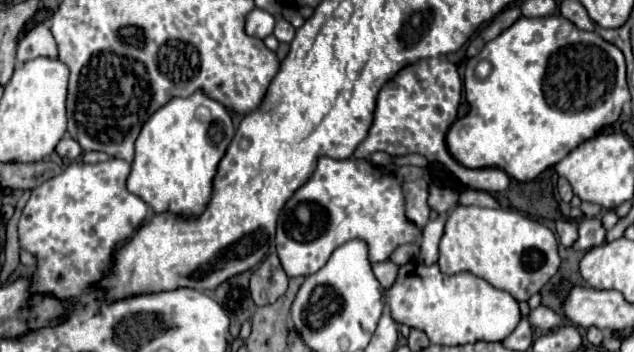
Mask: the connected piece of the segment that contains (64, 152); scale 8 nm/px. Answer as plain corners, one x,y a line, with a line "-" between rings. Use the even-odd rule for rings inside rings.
66,133
66,135
62,137
62,141
56,145
56,153
58,153
60,157
66,157
66,159
74,161
74,159
78,159
78,157
82,155
82,149
80,149
80,145

